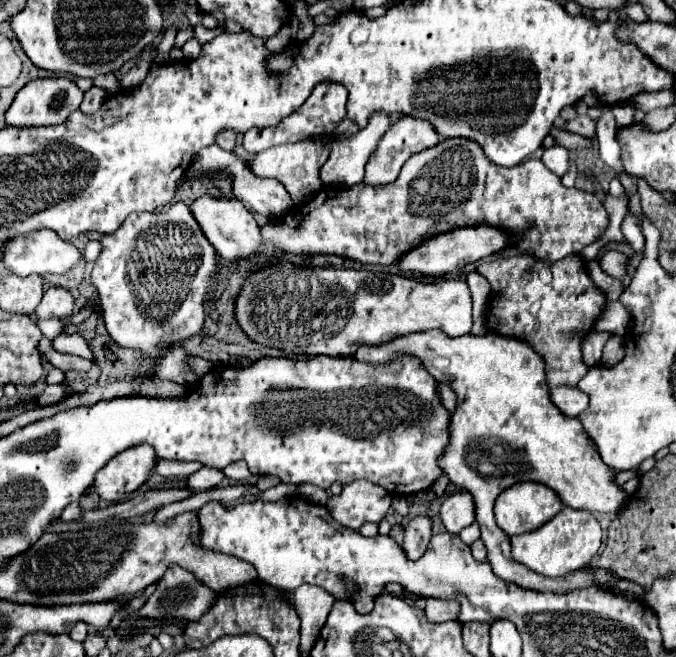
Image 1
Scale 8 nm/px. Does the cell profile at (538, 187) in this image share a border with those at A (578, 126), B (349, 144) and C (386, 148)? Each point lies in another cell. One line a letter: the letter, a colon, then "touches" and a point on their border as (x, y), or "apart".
A: apart
B: touches (342, 186)
C: touches (401, 168)

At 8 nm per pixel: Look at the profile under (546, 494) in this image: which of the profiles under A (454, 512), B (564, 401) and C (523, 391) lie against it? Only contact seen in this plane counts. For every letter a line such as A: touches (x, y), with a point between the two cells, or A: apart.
A: apart
B: apart
C: touches (512, 485)

